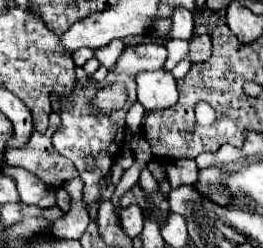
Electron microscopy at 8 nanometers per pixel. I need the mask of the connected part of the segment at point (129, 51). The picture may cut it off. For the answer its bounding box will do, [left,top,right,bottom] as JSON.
[107,45,167,105]

